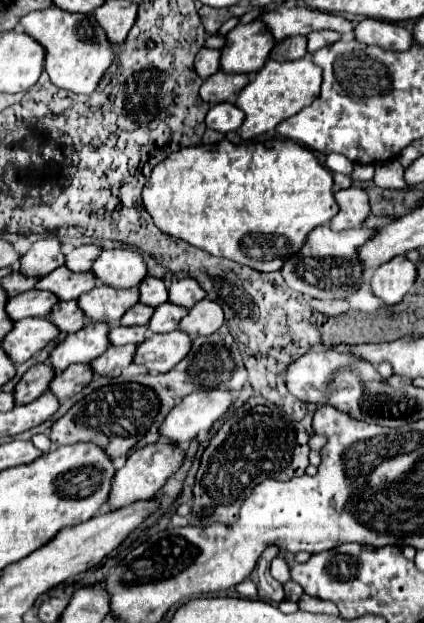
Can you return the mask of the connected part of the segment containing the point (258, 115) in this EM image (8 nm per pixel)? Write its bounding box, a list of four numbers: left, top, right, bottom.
[236,57,322,141]

